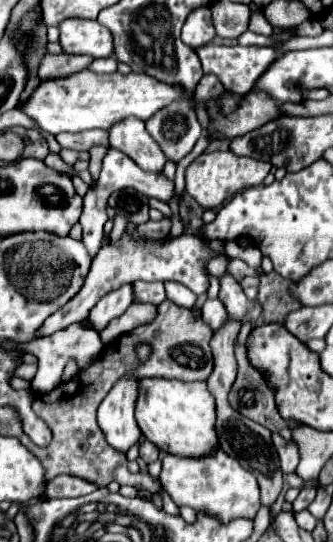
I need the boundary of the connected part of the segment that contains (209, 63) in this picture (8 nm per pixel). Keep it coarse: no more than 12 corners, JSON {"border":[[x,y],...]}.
{"border":[[198,47],[204,73],[246,95],[276,59],[268,47]]}

